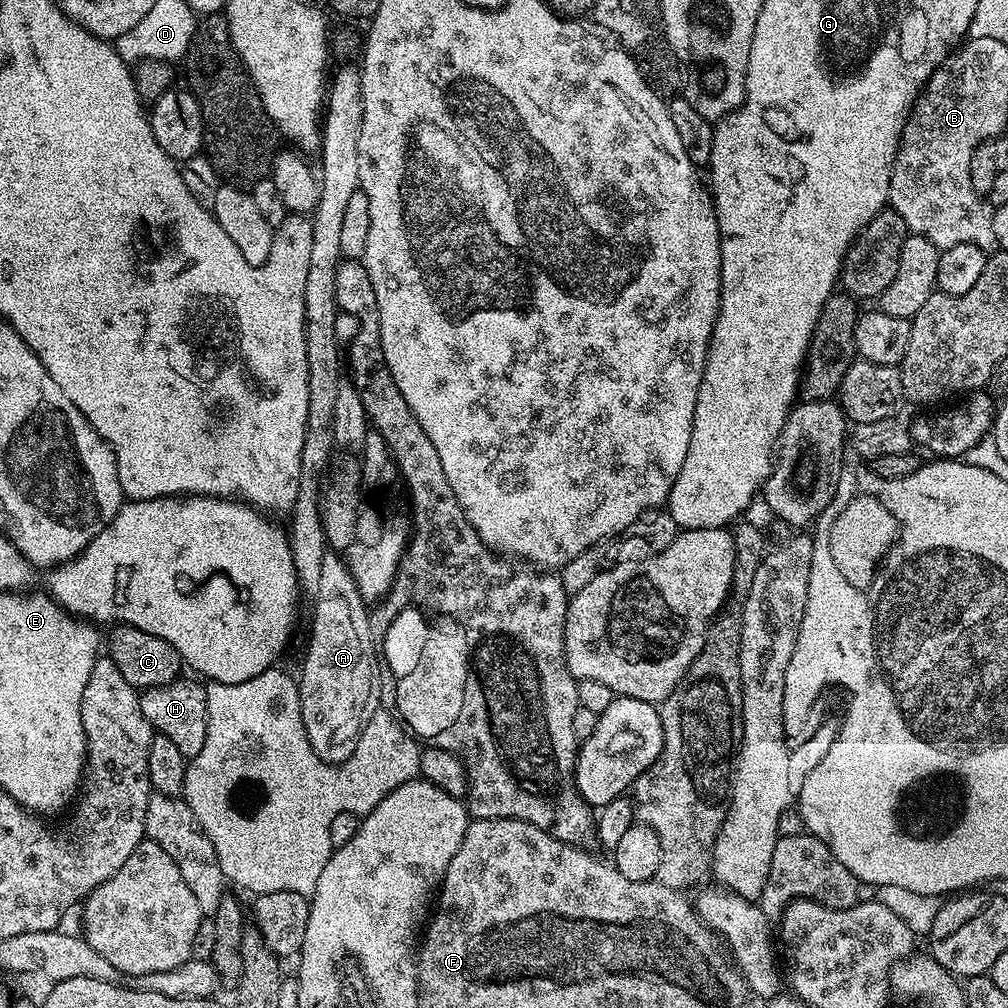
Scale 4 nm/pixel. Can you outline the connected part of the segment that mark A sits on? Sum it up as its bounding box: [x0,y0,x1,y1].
[297,552,383,766]

